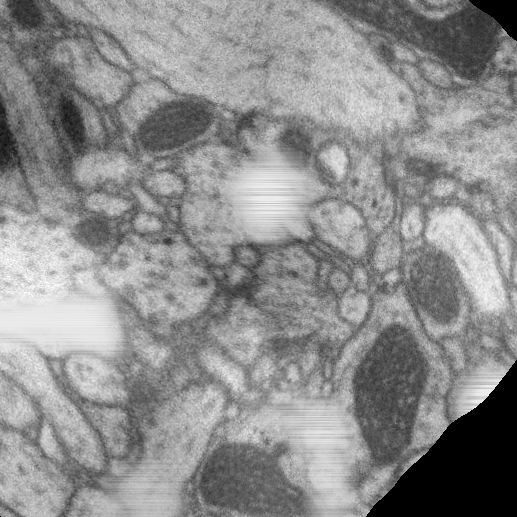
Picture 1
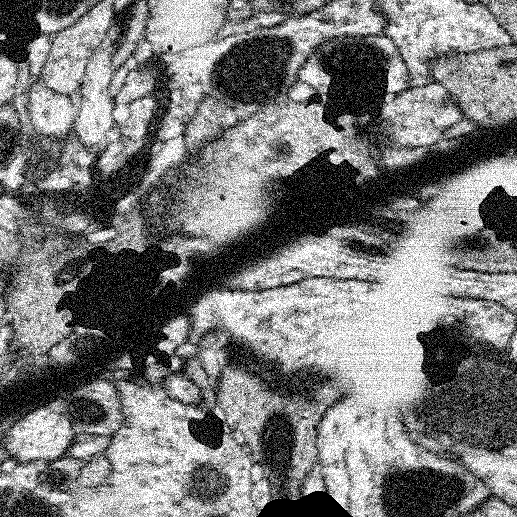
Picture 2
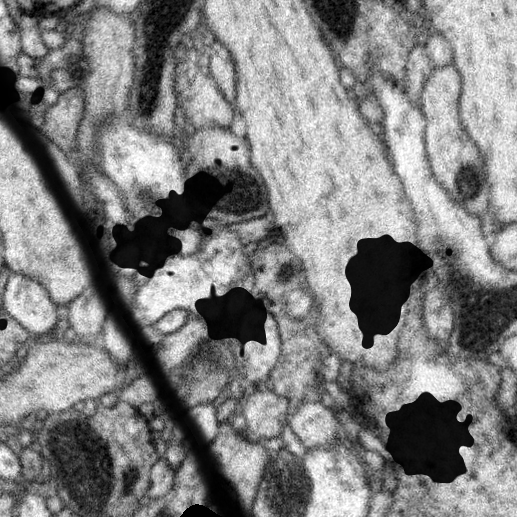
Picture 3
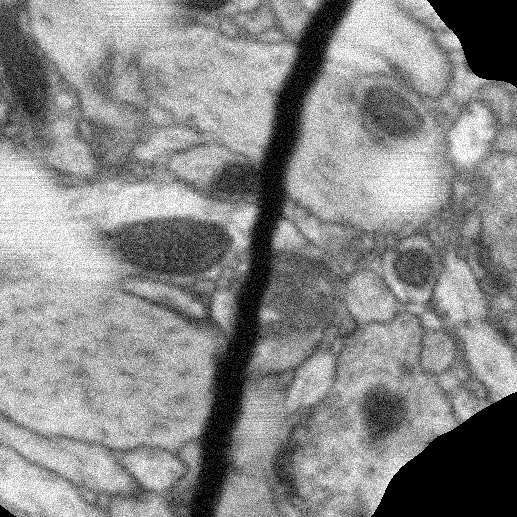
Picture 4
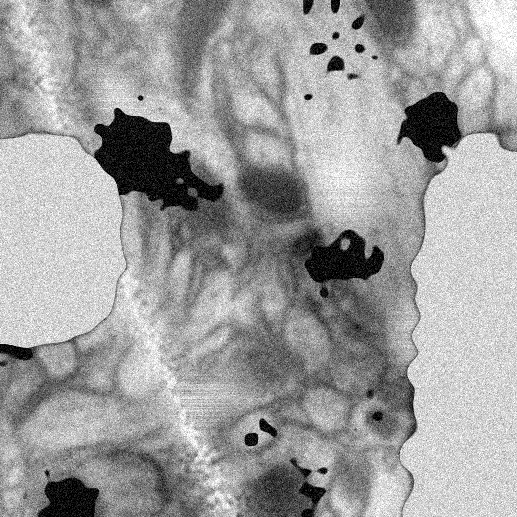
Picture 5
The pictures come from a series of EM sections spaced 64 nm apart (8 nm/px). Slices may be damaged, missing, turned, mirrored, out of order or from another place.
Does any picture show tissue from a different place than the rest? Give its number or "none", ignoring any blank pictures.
2

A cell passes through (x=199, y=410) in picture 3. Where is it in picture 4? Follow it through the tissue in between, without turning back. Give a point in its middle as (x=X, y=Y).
(x=313, y=383)

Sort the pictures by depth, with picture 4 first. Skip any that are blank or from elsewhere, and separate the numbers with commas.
4, 5, 3, 1

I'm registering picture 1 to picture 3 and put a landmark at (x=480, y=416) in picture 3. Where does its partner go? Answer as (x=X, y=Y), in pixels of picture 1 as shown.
(x=512, y=114)

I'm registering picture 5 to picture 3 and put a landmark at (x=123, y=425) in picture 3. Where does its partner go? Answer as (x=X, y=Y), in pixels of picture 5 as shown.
(x=127, y=473)

